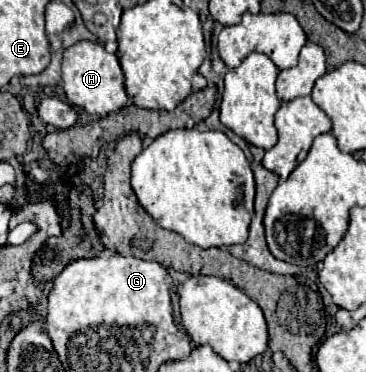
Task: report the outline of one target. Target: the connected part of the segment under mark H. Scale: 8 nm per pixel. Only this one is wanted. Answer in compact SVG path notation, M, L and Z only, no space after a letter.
M79 41L63 53L63 89L69 103L81 107L89 115L105 117L125 107L127 91L125 77L117 55L111 55L95 41Z

